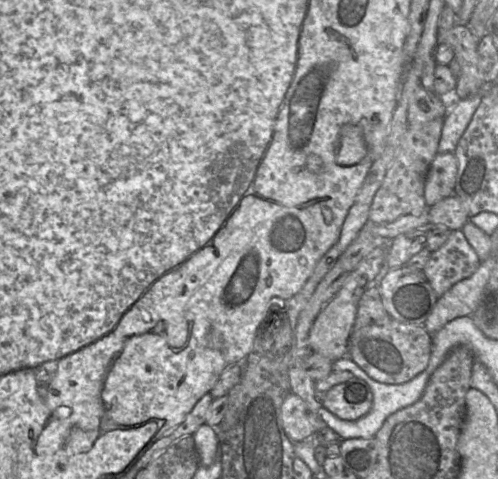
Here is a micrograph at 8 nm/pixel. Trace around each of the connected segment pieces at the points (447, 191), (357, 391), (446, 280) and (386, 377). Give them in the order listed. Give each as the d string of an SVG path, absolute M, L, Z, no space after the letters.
M453 152L437 153L424 184L424 198L429 208L440 200L453 195L457 174L457 158Z
M353 376L346 382L329 389L322 405L342 420L354 421L367 414L373 403L370 386L362 379Z
M453 230L445 243L431 252L423 272L440 297L454 284L470 277L480 262L462 230Z
M386 317L353 331L348 355L372 379L385 384L402 384L427 367L431 355L431 336L423 325L402 323Z

